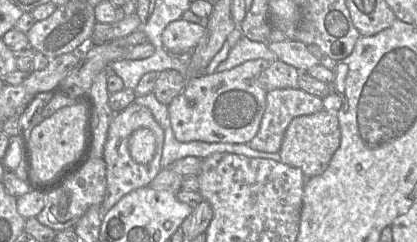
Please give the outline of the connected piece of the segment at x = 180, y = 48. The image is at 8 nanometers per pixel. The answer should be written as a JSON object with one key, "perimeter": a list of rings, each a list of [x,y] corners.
{"perimeter":[[[182,18],[170,22],[162,32],[163,47],[171,54],[190,54],[206,34],[200,24]]]}

